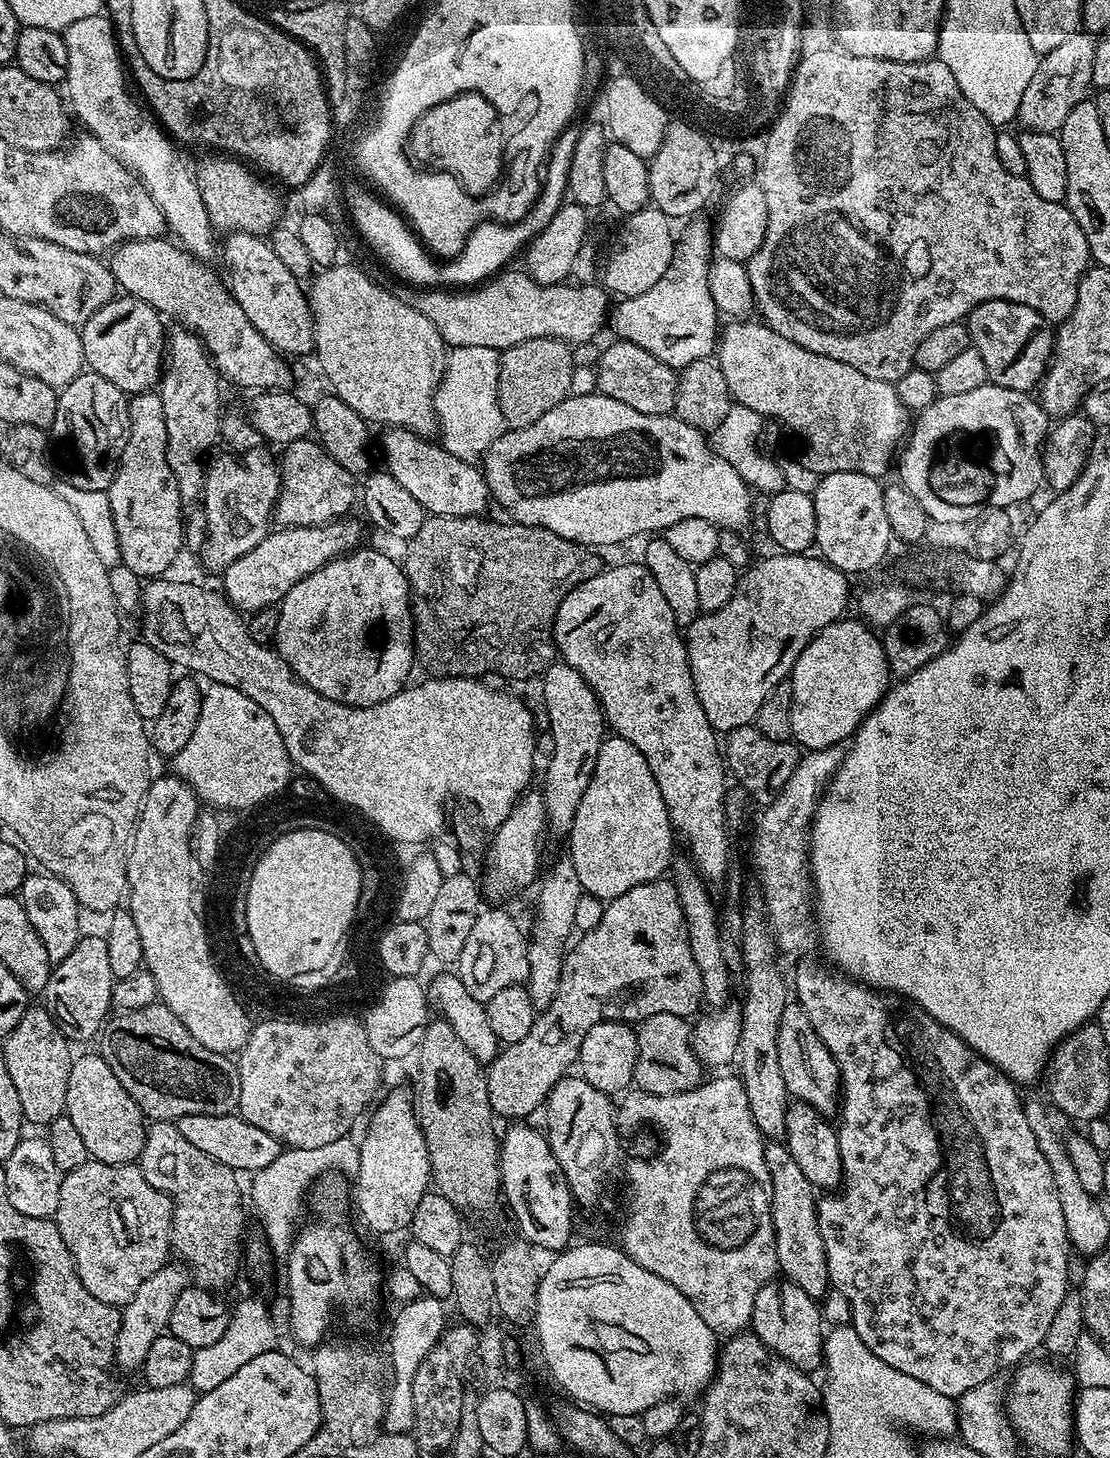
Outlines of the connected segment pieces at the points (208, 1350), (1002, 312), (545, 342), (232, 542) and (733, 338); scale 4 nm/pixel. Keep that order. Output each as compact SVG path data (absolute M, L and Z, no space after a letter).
M244 1298L233 1305L226 1333L218 1338L218 1342L193 1351L189 1383L199 1393L209 1392L226 1378L233 1377L251 1358L278 1347L278 1332L265 1304L256 1298Z
M991 300L982 302L973 312L968 313L966 323L972 347L976 348L986 361L986 374L991 383L1006 386L1006 390L1031 393L1044 379L1044 371L1052 362L1054 328L1042 318L1042 314L1038 314L1038 310L1030 310L1030 306L1022 306L1018 302Z
M530 338L526 342L518 342L518 346L510 346L500 352L500 377L498 378L498 402L502 410L502 418L509 429L525 428L530 422L538 422L546 410L554 410L558 402L568 399L571 390L571 374L574 367L573 349L558 338Z
M261 446L239 454L213 455L207 461L202 507L208 523L208 537L202 559L205 566L216 574L223 573L230 562L242 558L242 554L254 550L254 546L269 534L276 499L280 497L280 469L277 457L272 457L267 450Z
M736 318L725 324L728 325L725 328L723 325L719 333L714 359L722 370L722 378L726 378L726 386L735 403L754 410L769 421L785 424L789 434L796 439L796 452L806 471L820 476L857 472L883 477L910 428L910 413L902 406L895 383L866 378L862 370L854 370L854 366L838 362L838 358L814 354L814 350L806 350L798 346L798 342L790 342L790 338L782 338L782 334L759 319Z

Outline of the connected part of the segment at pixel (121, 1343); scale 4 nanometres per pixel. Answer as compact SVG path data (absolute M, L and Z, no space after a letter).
M169 1262L157 1272L150 1274L142 1286L138 1286L134 1298L123 1305L120 1314L120 1329L116 1339L115 1367L124 1372L143 1369L146 1354L150 1354L150 1346L154 1346L154 1338L168 1332L170 1313L174 1310L174 1302L178 1302L178 1294L190 1286L190 1273L183 1263Z

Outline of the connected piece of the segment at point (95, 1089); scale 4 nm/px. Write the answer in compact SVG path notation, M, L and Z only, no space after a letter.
M92 1050L85 1056L77 1055L70 1066L70 1082L66 1082L66 1106L65 1113L74 1122L78 1129L78 1135L81 1136L82 1142L86 1145L89 1157L98 1162L107 1164L131 1164L139 1161L144 1145L144 1133L146 1131L146 1117L144 1111L126 1094L126 1086L118 1082L114 1070L106 1062L106 1058L101 1056L99 1051Z

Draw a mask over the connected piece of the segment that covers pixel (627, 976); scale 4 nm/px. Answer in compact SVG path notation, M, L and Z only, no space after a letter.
M661 878L634 886L634 890L626 890L626 894L607 901L602 922L594 930L583 933L579 939L565 955L554 1002L550 1002L550 1006L537 1015L534 1026L530 1026L530 1034L526 1034L522 1042L501 1047L491 1064L487 1065L488 1097L497 1117L509 1116L509 1121L516 1122L528 1118L531 1112L539 1108L541 1111L550 1090L554 1090L559 1080L569 1075L579 1061L582 1038L590 1026L603 1020L641 1022L654 1014L674 1014L688 1018L702 1004L702 974L690 950L688 923L680 895L671 879Z

